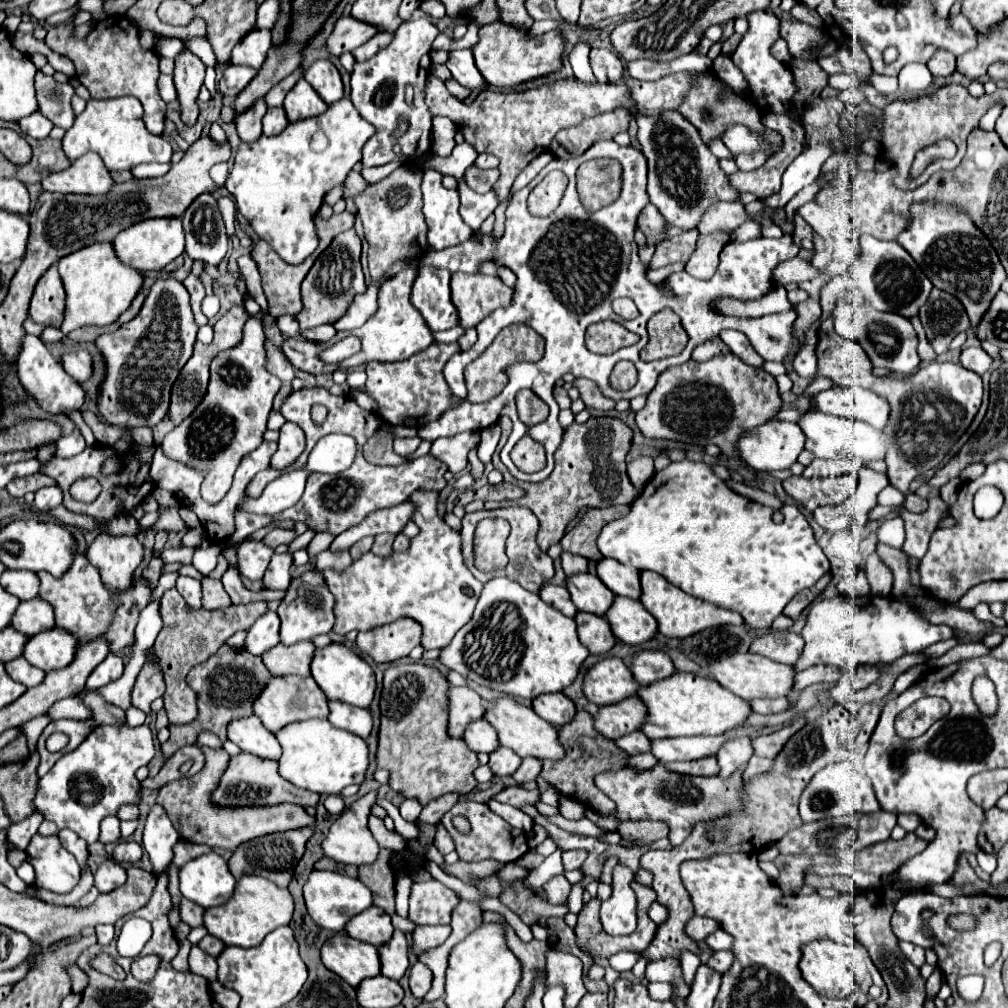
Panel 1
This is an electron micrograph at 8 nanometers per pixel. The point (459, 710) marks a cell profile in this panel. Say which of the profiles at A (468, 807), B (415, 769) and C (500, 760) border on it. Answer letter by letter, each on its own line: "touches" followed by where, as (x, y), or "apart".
A: apart
B: touches (447, 716)
C: apart

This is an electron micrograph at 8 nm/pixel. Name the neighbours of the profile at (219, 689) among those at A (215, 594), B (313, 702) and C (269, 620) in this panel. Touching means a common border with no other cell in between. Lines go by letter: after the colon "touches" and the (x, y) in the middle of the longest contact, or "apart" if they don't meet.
A: apart
B: touches (259, 694)
C: touches (251, 653)

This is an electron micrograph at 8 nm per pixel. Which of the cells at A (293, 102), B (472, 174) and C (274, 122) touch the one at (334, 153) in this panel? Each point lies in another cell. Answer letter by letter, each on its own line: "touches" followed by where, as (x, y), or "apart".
A: touches (311, 116)
B: apart
C: touches (276, 133)

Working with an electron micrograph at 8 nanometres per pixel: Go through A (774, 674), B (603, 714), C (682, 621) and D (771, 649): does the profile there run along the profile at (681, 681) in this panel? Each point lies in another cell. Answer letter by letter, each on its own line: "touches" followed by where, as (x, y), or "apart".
A: touches (725, 688)
B: touches (645, 709)
C: apart
D: apart

